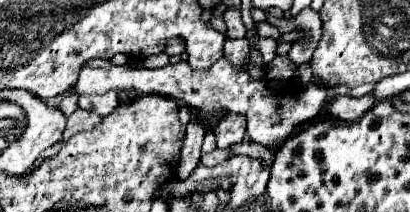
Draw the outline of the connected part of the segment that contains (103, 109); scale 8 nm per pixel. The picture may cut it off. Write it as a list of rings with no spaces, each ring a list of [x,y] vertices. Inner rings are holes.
[[[108,91],[108,93],[102,93],[102,95],[86,95],[86,97],[80,97],[80,107],[86,109],[86,111],[92,111],[96,115],[110,115],[118,105],[118,95],[116,91]]]

